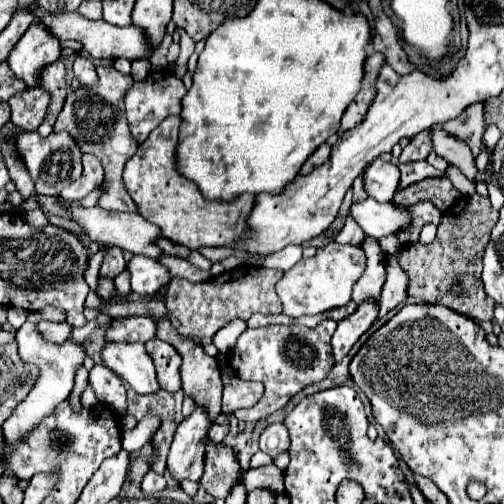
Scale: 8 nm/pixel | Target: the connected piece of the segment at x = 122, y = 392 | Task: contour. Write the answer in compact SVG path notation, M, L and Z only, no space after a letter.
M96 364L90 370L90 386L96 392L96 398L108 406L112 406L112 412L116 414L124 414L126 408L126 388L122 384L122 380L112 374L106 366Z

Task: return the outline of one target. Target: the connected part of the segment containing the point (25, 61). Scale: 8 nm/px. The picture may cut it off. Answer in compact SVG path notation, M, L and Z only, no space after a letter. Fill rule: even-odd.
M30 24L24 36L18 40L14 50L8 56L8 64L14 74L24 80L28 86L36 86L38 70L46 64L52 64L60 58L62 46L58 38L50 38L42 26Z

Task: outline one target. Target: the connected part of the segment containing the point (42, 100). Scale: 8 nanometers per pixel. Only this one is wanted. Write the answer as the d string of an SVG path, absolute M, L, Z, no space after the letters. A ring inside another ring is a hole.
M44 88L36 90L26 90L22 94L16 94L8 100L12 108L12 122L20 130L38 130L46 116L48 108L48 92Z

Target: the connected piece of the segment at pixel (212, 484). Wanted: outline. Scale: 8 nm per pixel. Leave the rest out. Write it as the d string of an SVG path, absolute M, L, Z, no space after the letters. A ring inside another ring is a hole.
M206 442L206 462L204 462L202 486L214 498L226 498L234 484L242 482L242 470L236 462L232 448L224 444Z

